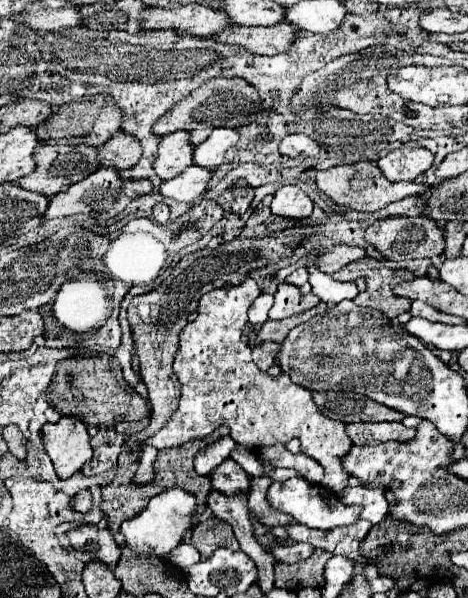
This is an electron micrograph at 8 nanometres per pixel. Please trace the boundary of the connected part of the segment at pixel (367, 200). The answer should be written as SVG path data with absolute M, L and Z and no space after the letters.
M357 162L357 164L345 164L345 166L333 166L329 170L317 172L317 188L325 192L335 204L349 206L359 212L375 212L385 208L387 204L401 200L405 196L425 194L429 188L419 182L389 182L375 162Z

